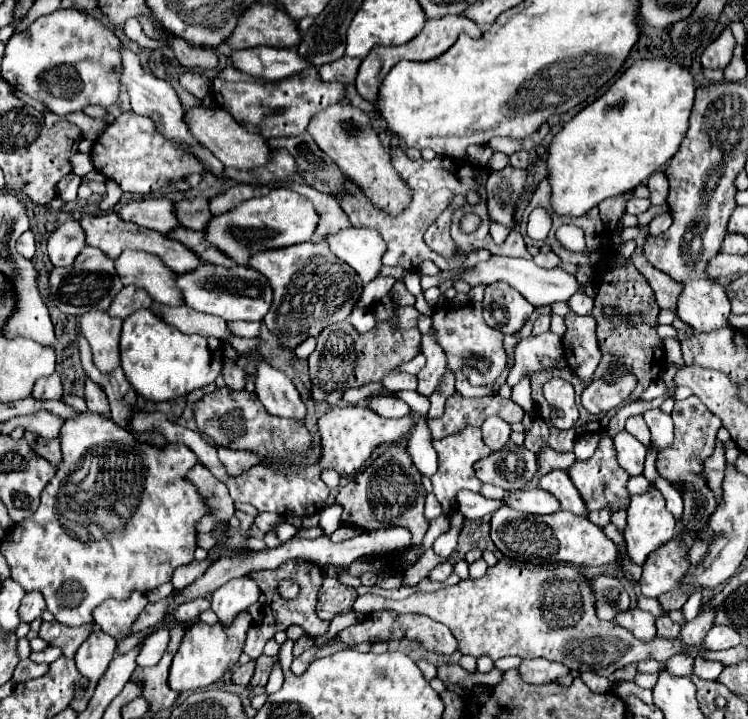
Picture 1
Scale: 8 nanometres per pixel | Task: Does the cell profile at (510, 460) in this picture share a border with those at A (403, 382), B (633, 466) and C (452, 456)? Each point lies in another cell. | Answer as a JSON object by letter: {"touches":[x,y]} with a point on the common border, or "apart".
{"A":"apart","B":"apart","C":{"touches":[474,468]}}

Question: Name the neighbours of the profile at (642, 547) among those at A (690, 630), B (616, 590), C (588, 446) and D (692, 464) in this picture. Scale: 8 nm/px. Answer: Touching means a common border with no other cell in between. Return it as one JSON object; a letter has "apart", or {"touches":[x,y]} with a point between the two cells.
{"A":"apart","B":"apart","C":"apart","D":{"touches":[677,528]}}

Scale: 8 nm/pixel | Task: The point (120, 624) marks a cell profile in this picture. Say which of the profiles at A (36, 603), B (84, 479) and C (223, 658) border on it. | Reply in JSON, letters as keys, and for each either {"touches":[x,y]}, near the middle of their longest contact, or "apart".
{"A":"apart","B":{"touches":[115,599]},"C":"apart"}

